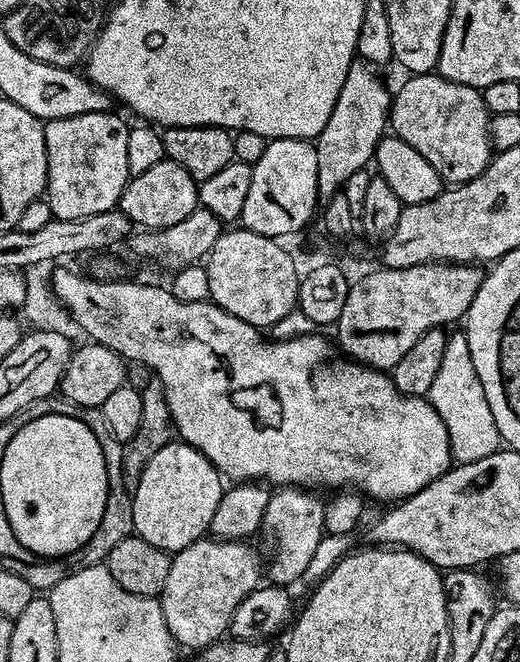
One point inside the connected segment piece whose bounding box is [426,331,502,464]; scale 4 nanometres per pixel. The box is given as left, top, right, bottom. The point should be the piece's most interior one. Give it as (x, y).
(456, 392)

